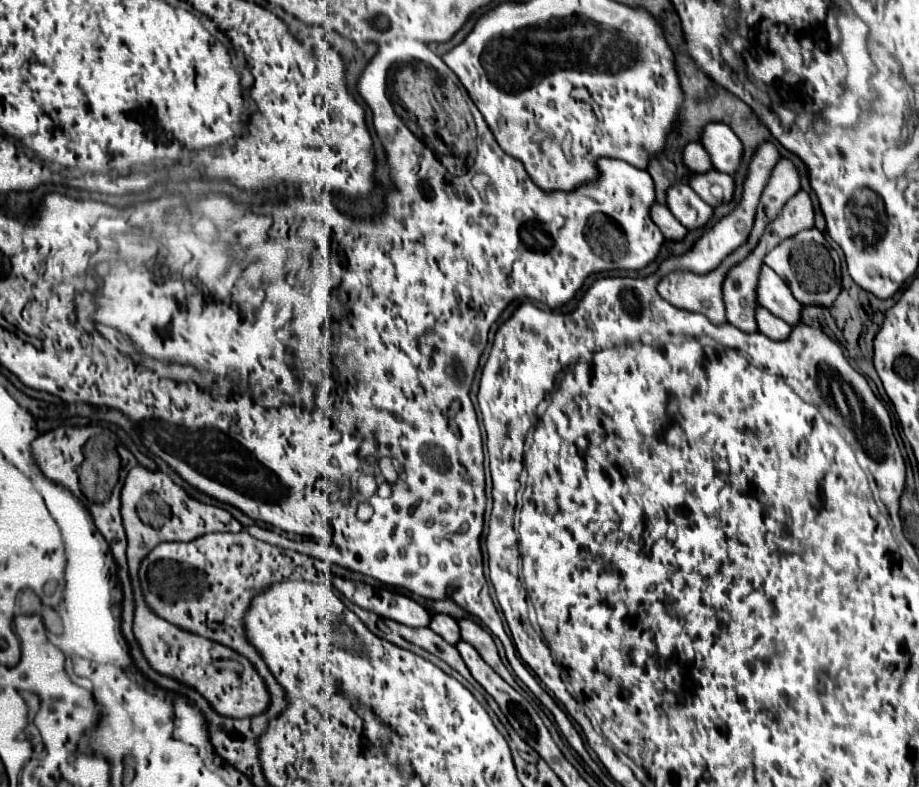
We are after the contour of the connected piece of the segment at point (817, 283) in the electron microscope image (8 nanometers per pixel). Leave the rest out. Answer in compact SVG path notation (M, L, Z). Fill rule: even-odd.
M819 229L801 231L795 237L781 241L765 257L765 265L769 265L777 275L781 275L789 283L793 295L803 305L831 307L841 293L841 257L829 245L829 241L825 239L825 235Z

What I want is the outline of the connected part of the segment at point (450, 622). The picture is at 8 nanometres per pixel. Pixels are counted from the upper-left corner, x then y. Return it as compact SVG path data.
M435 613L429 625L435 633L439 633L447 643L457 645L461 641L461 629L457 627L457 621L451 615L443 615L443 613Z

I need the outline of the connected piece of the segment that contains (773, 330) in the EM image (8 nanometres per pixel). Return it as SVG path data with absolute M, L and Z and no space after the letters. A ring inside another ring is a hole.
M765 307L757 309L757 325L759 325L759 333L763 333L763 335L775 339L775 341L789 339L791 331L793 331L793 327L789 323L773 317L771 311L765 311Z

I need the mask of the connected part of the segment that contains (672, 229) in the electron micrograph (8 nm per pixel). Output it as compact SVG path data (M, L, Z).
M655 203L651 207L651 217L657 223L657 227L661 229L661 233L665 235L665 239L669 239L669 241L683 241L687 237L687 227L683 227L665 205Z

